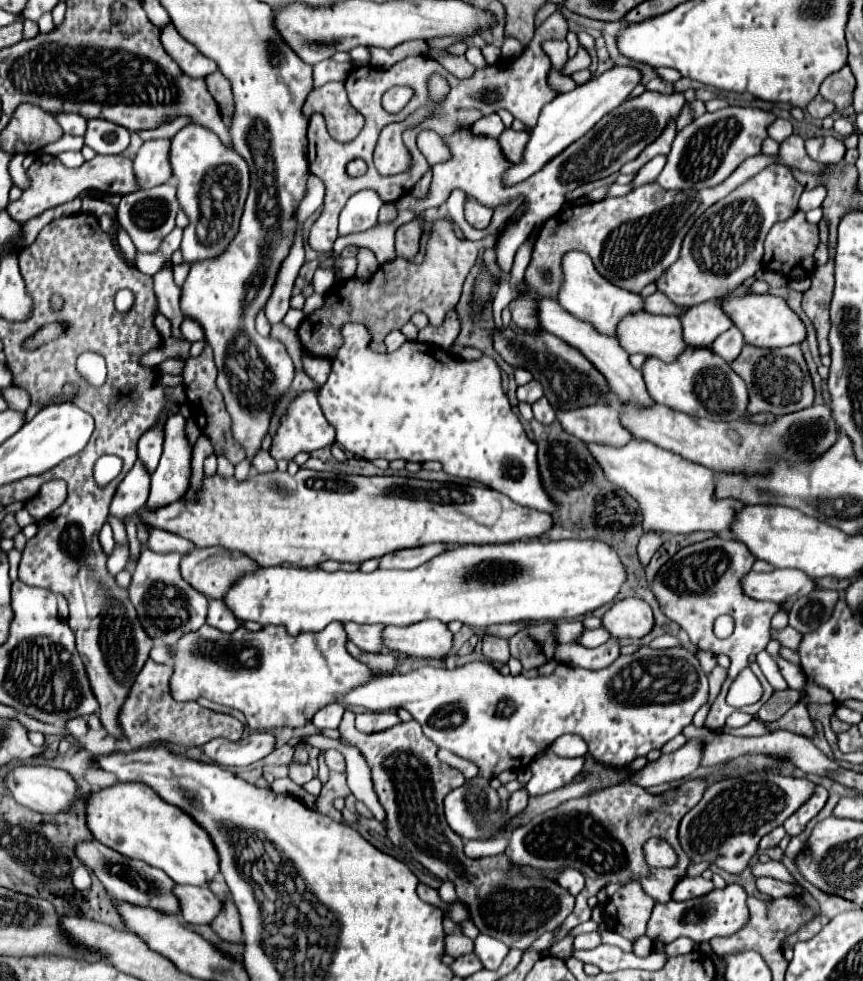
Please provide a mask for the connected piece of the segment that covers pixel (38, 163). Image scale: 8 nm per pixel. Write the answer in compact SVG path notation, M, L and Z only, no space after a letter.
M42 154L26 170L26 176L30 180L30 186L26 190L22 190L22 196L16 202L10 202L6 208L10 216L20 222L40 216L48 208L74 200L78 194L82 194L88 188L94 188L100 192L110 192L110 194L120 194L120 196L136 190L136 182L134 182L134 174L132 174L132 160L126 156L96 156L90 162L84 162L80 168L70 170L70 168L62 166L56 156Z

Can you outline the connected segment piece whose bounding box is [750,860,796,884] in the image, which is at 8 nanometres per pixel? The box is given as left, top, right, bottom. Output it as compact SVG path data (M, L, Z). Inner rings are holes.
M770 860L768 864L754 864L754 866L750 866L750 868L756 878L772 876L772 878L778 878L778 880L784 880L784 882L790 882L790 884L796 884L796 880L792 878L792 874L788 872L788 868L786 868L782 862Z

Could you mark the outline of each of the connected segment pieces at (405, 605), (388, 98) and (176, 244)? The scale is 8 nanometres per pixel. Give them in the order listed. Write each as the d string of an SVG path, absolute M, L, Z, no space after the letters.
M518 540L518 542L508 542L508 544L484 544L484 546L476 546L476 544L464 544L464 546L454 546L450 550L446 550L444 554L438 554L436 558L428 560L426 564L414 568L414 570L374 570L370 574L364 574L360 570L356 572L326 572L322 568L298 568L298 566L272 566L272 568L260 568L258 572L246 574L242 580L236 582L236 586L232 586L224 598L224 602L228 604L228 608L234 612L236 618L240 620L254 620L260 622L262 626L266 624L284 624L286 630L290 634L302 634L302 632L318 632L324 630L330 622L358 622L358 624L390 624L390 626L410 626L428 618L436 618L440 622L452 622L452 620L460 620L462 624L474 626L484 630L490 624L502 624L502 622L558 622L558 620L568 620L568 618L578 618L584 616L588 612L594 612L600 606L606 606L608 602L614 602L616 596L620 594L622 584L628 580L628 574L624 570L624 564L618 556L618 552L608 546L606 542L600 540Z
M398 86L398 88L392 88L384 94L384 100L382 100L382 106L386 112L400 112L414 96L414 90L408 88L408 86Z
M174 228L174 230L168 234L168 238L164 240L164 254L172 256L172 252L180 248L180 240L182 240L182 228Z

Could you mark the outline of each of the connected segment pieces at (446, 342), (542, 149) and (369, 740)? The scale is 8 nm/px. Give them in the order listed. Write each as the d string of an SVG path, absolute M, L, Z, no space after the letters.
M452 310L452 314L448 314L448 318L444 320L444 324L440 328L426 326L424 330L420 330L418 342L428 342L428 344L434 344L434 346L440 346L442 350L450 350L458 332L460 332L460 324L458 324L456 312Z
M614 66L606 70L604 74L592 78L586 84L576 86L572 92L558 94L552 102L548 102L542 108L542 114L538 118L538 124L534 130L530 130L530 142L524 152L524 160L518 162L512 170L508 170L508 176L504 176L506 186L512 186L516 182L522 182L522 178L532 176L536 170L540 170L550 158L560 154L564 148L568 148L572 142L582 138L598 120L602 120L608 112L612 112L616 106L620 106L626 98L630 98L636 84L640 84L642 72L634 66Z
M346 710L338 730L340 730L340 740L346 746L352 746L352 748L356 746L360 750L360 754L366 758L368 766L370 766L374 790L378 794L380 804L386 810L386 830L388 830L388 838L392 840L392 844L404 848L412 858L416 858L424 868L428 868L438 878L452 880L456 884L458 898L466 906L470 906L470 918L482 934L488 934L488 936L504 942L508 948L524 950L526 946L530 946L544 932L556 930L568 918L568 914L572 914L574 896L568 894L564 888L560 888L556 882L530 880L530 878L524 878L524 876L508 878L506 870L508 870L510 862L508 862L508 858L504 858L504 854L478 858L478 860L470 860L470 858L464 856L460 836L448 826L448 822L444 818L442 800L450 790L460 786L466 778L460 774L460 770L456 770L448 764L442 764L436 758L438 748L424 736L424 732L420 730L420 724L416 720L400 722L400 724L396 724L388 730L382 730L382 732L364 734L364 732L356 730L356 726L354 726L354 712Z

